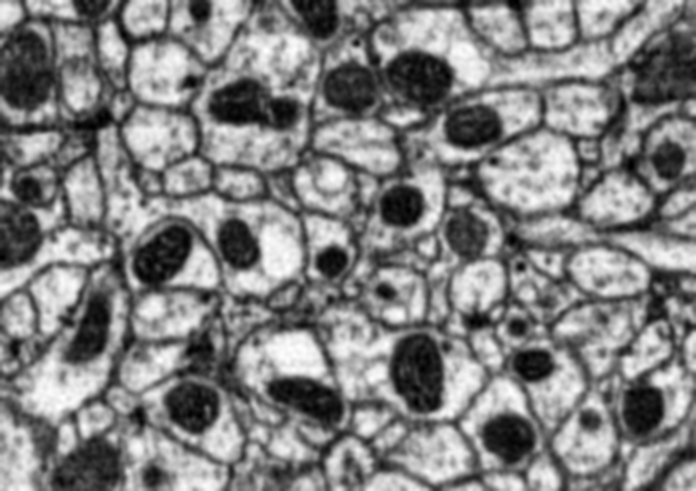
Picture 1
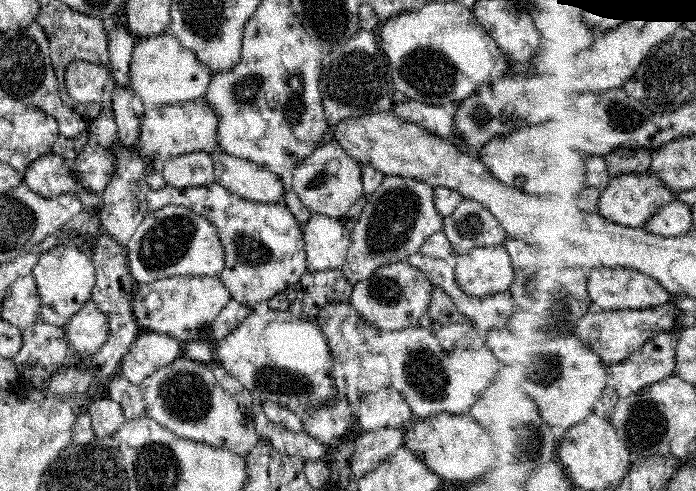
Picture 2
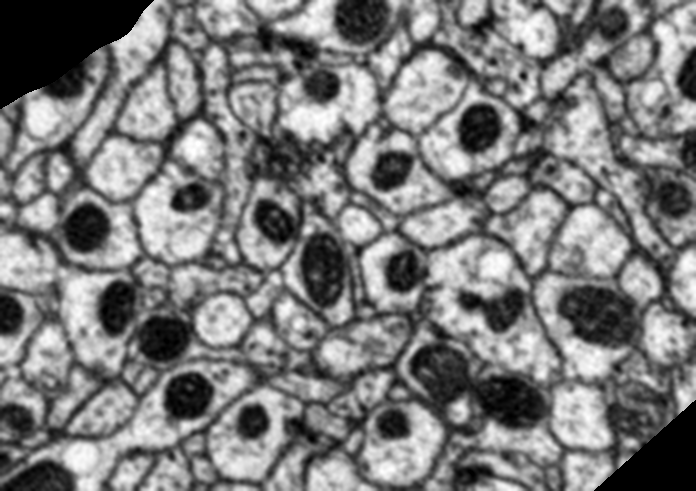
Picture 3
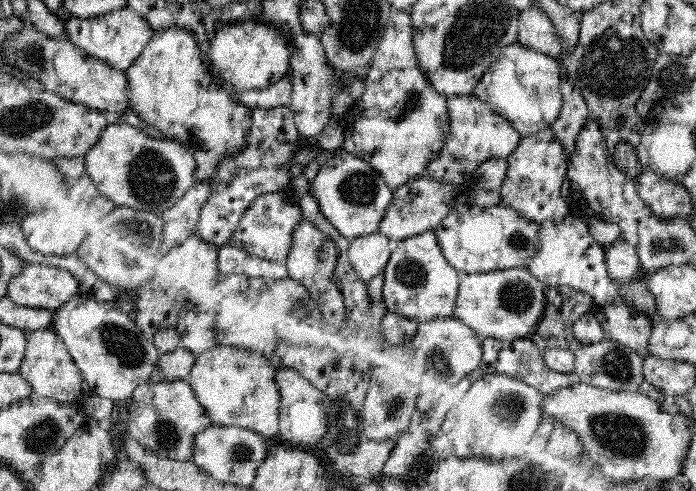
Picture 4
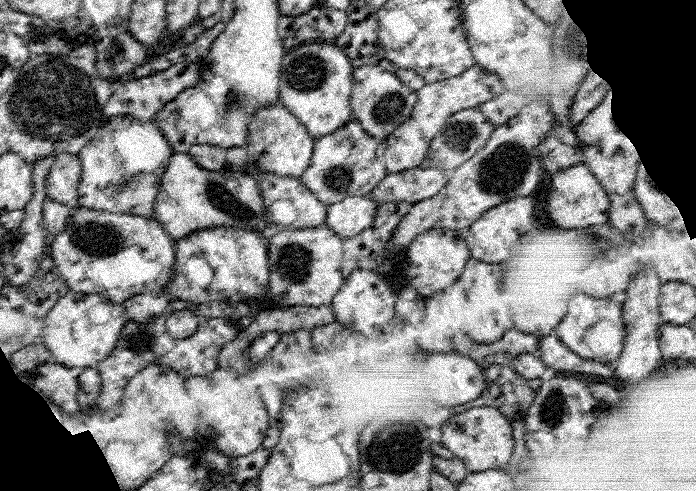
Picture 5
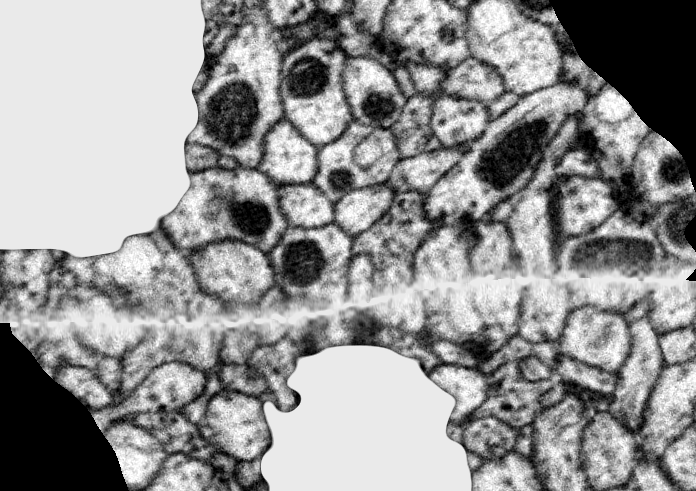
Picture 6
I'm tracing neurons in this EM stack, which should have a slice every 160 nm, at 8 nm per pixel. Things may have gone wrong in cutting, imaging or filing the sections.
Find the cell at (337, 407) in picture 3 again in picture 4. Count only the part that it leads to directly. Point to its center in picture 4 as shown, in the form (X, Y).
(261, 169)

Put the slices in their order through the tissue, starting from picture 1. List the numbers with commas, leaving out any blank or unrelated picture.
1, 2, 3, 4, 5, 6

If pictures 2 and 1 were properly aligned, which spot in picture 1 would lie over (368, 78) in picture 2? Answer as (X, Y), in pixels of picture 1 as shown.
(368, 87)

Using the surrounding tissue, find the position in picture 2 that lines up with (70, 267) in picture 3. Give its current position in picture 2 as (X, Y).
(567, 423)

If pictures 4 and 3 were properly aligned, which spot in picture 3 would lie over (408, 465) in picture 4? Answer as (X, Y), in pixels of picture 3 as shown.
(244, 47)

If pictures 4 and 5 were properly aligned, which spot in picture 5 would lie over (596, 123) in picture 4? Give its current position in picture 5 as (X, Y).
(114, 85)

